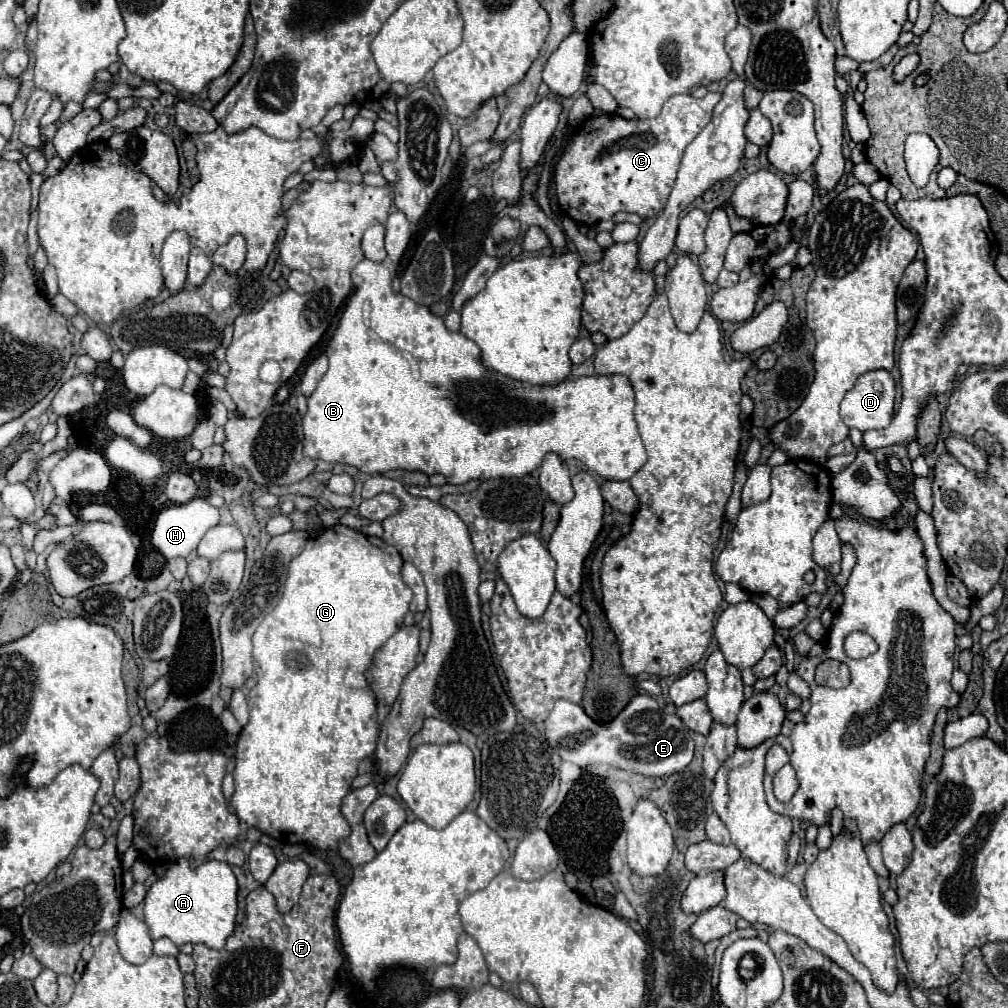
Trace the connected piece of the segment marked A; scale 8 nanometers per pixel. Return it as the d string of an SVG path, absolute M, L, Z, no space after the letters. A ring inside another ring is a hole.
M186 858L172 862L168 872L158 878L144 898L144 922L150 928L152 940L170 938L174 944L206 944L220 950L226 938L234 932L238 914L238 882L226 862L206 860L192 868Z

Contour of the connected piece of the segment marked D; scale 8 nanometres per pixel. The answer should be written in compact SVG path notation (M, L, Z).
M872 370L858 378L856 386L844 396L840 416L850 428L880 430L894 414L896 384L888 370Z

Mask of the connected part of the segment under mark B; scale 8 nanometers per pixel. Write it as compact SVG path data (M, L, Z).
M362 260L354 270L352 270L352 282L356 286L354 294L348 298L344 314L340 318L338 330L334 332L326 356L330 360L328 372L322 376L318 382L316 390L308 398L308 412L302 420L304 426L304 454L314 460L324 460L324 462L340 462L348 466L356 466L364 474L384 474L388 470L418 470L426 472L428 476L432 474L444 474L450 484L466 484L468 480L490 480L490 478L510 478L510 476L526 476L532 470L540 466L544 460L544 454L554 452L560 458L576 458L582 460L592 472L596 472L604 480L630 480L648 460L644 444L640 440L636 422L634 422L634 390L628 382L626 376L584 376L578 380L564 380L556 386L534 386L526 382L512 380L508 376L502 376L494 370L488 370L480 362L480 350L476 342L468 340L462 332L452 332L444 326L444 320L440 316L434 316L426 306L420 306L412 302L410 298L404 298L402 294L392 292L392 272L386 268L386 264L372 262L372 260Z

